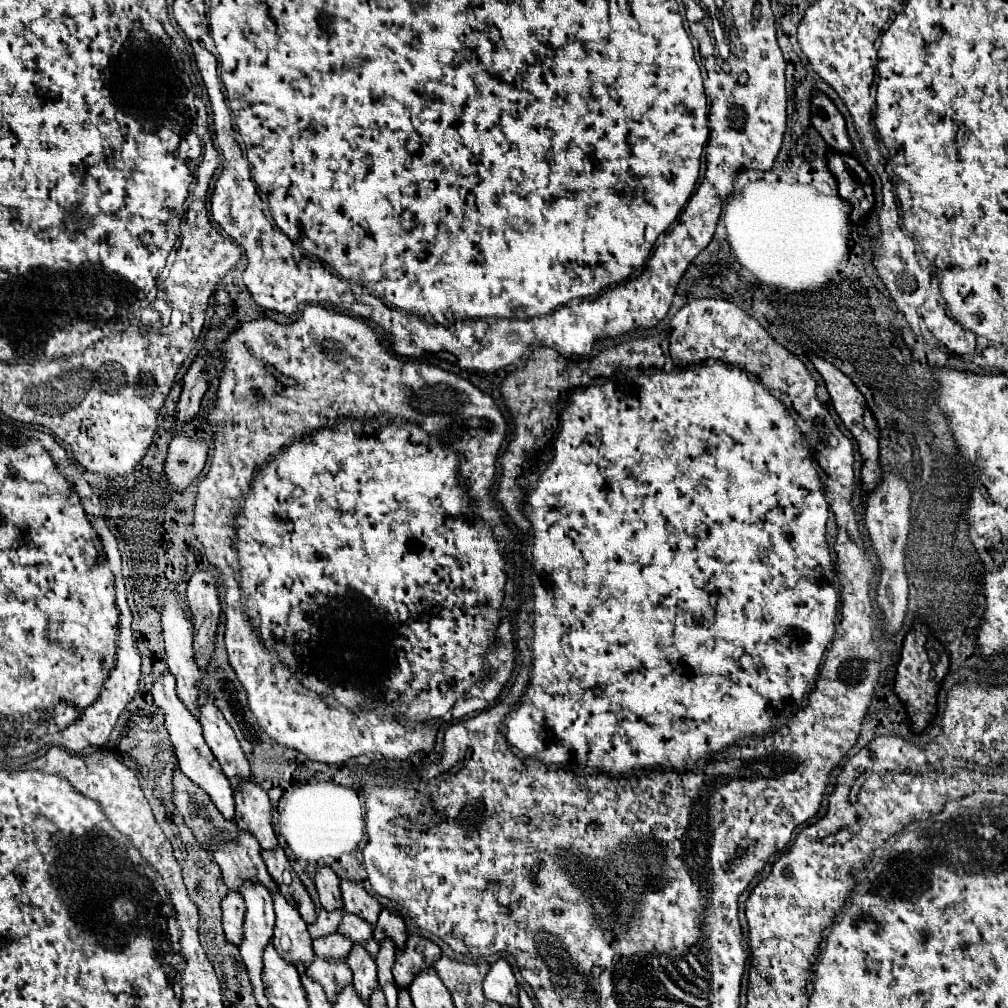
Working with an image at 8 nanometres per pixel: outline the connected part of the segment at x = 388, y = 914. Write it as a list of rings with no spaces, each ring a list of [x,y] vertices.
[[[382,909],[380,917],[378,917],[378,923],[374,927],[374,939],[380,943],[382,939],[392,939],[396,943],[396,951],[402,951],[404,949],[404,943],[408,939],[406,935],[406,927],[404,927],[404,921],[400,915],[392,913],[392,911],[386,911]]]

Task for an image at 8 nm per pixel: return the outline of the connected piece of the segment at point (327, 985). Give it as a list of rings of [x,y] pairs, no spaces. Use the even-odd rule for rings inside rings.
[[[316,957],[314,963],[306,969],[306,975],[322,985],[330,1003],[334,1003],[336,991],[340,991],[344,983],[352,983],[352,971],[346,961],[326,961]]]

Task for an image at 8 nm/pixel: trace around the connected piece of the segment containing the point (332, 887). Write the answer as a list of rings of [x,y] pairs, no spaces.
[[[322,867],[316,873],[316,889],[320,895],[320,903],[324,909],[334,911],[342,909],[342,895],[340,895],[340,879],[330,867]]]

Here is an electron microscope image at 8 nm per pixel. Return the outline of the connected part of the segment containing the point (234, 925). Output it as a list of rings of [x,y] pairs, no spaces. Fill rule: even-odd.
[[[228,893],[228,897],[222,901],[222,925],[224,935],[232,945],[240,945],[240,939],[244,937],[244,899],[240,893]]]

